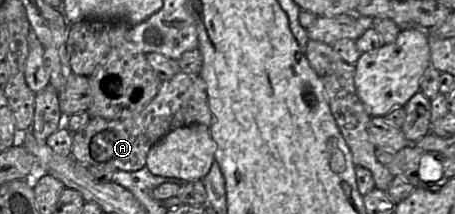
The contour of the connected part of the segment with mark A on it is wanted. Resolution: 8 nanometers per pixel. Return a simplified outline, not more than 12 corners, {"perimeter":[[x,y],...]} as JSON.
{"perimeter":[[180,71],[132,116],[73,134],[85,166],[137,171],[170,131],[212,124],[207,85]]}

